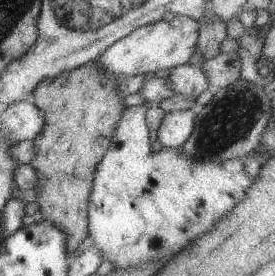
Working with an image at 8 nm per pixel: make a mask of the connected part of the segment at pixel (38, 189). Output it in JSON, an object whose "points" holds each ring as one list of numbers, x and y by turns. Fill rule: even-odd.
{"points":[[98,59,86,62,77,68,60,72,50,79,40,80,32,90,35,106,43,115,41,132,33,139,36,150,35,157,29,164,37,171,37,182,33,190,37,193,34,203,43,221,54,224,66,236,66,251,72,253,87,238,87,203,92,187,93,173,96,164,107,150,112,132,118,123,123,98,117,91,120,79,113,75,104,75,98,71]]}

